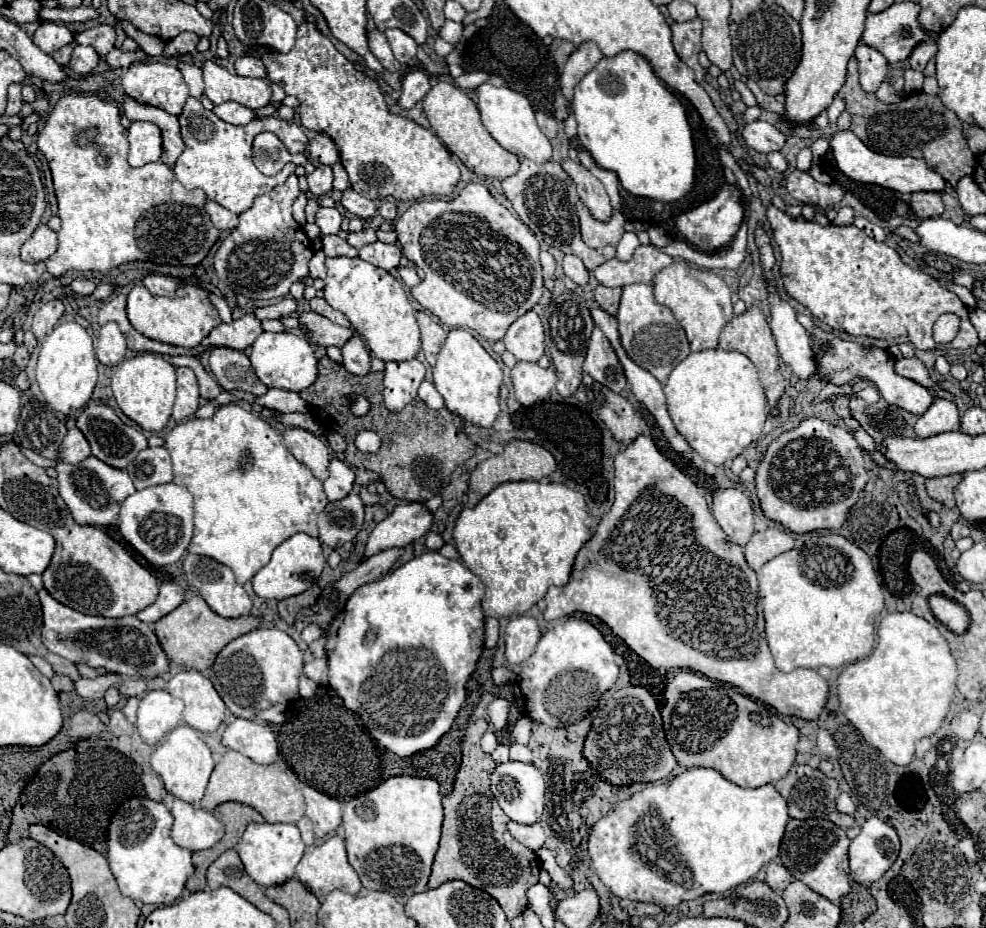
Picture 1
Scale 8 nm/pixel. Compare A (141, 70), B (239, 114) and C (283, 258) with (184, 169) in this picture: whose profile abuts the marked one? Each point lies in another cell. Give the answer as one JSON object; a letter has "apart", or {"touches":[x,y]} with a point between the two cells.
{"A":{"touches":[182,107]},"B":{"touches":[232,123]},"C":{"touches":[265,192]}}

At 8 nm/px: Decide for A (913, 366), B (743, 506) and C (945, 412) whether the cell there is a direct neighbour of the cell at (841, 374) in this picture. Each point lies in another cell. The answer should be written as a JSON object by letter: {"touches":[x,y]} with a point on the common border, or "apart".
{"A":{"touches":[913,380]},"B":"apart","C":{"touches":[928,407]}}

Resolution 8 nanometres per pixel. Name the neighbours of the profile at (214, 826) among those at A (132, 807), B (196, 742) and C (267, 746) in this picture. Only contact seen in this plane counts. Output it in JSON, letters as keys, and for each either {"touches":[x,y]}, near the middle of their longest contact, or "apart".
{"A":{"touches":[171,836]},"B":{"touches":[187,801]},"C":"apart"}

